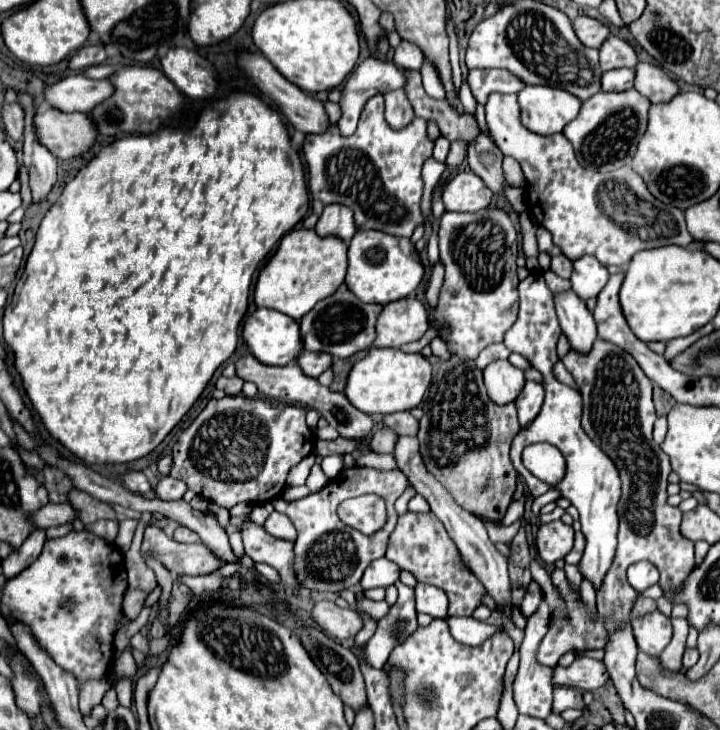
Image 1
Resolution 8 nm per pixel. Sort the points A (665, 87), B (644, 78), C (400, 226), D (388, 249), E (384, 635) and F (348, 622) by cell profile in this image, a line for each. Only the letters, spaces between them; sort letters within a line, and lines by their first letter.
A B
C
D
E
F

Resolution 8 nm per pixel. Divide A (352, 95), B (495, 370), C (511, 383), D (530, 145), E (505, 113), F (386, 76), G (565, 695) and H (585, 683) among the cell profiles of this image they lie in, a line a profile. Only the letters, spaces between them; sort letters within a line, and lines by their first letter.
A F
B C
D E
G
H

